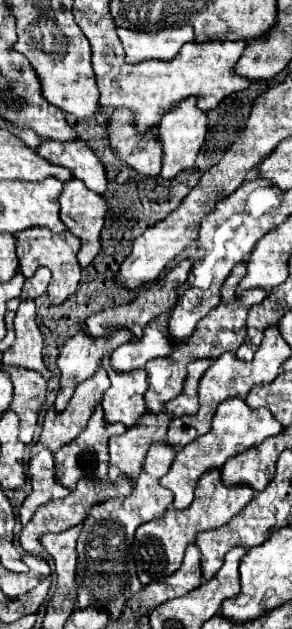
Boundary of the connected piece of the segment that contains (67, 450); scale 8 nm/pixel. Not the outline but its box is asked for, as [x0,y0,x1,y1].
[55,407,125,489]

